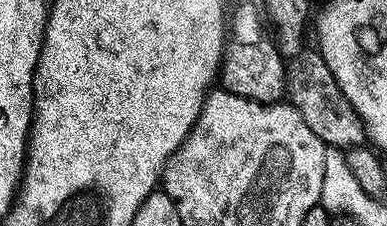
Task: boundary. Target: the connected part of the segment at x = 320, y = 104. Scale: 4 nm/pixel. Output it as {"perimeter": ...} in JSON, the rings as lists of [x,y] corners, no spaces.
{"perimeter":[[[306,47],[296,56],[289,58],[286,66],[286,97],[293,105],[308,128],[329,148],[343,151],[353,149],[356,145],[366,145],[368,134],[366,125],[360,119],[356,107],[344,95],[340,83],[336,83],[336,75],[332,75],[332,67],[324,63],[322,54],[317,48]]]}

